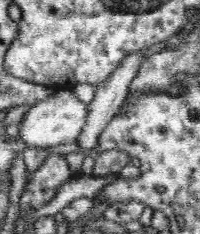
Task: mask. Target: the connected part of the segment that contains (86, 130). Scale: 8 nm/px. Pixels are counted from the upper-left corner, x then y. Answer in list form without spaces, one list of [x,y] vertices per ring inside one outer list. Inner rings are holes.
[[[147,50],[138,54],[125,56],[121,66],[117,68],[104,82],[97,84],[94,99],[86,106],[86,121],[82,131],[76,136],[78,146],[87,154],[98,146],[100,135],[104,133],[114,120],[123,101],[126,100],[126,92],[130,88],[130,82],[138,70],[143,56]]]

